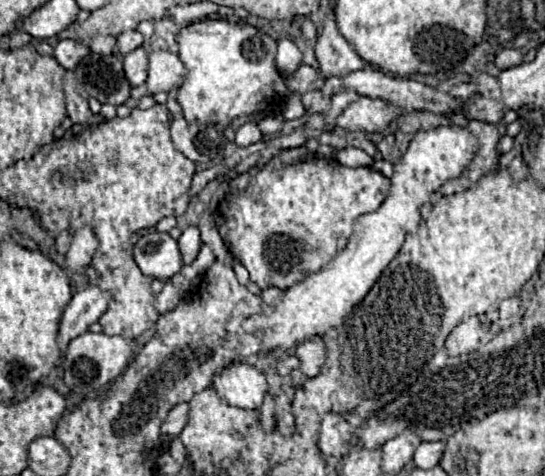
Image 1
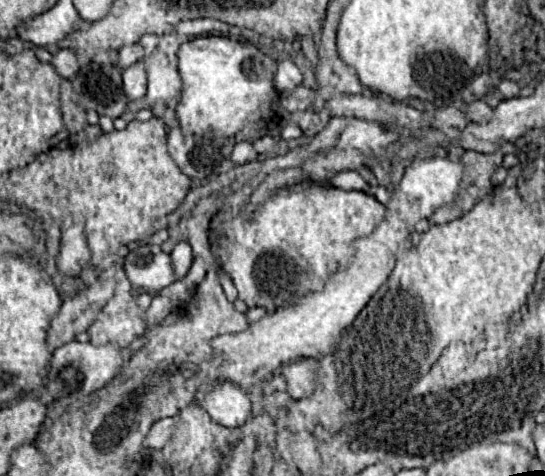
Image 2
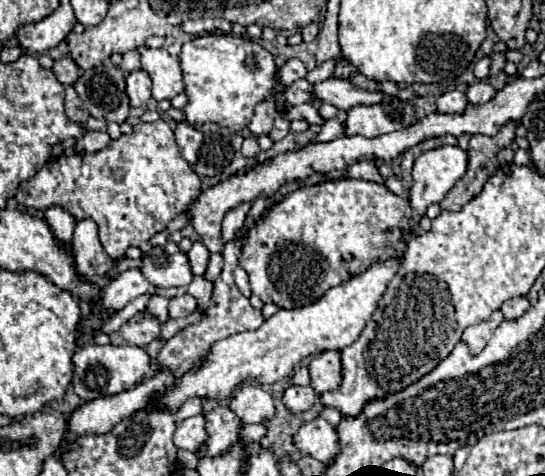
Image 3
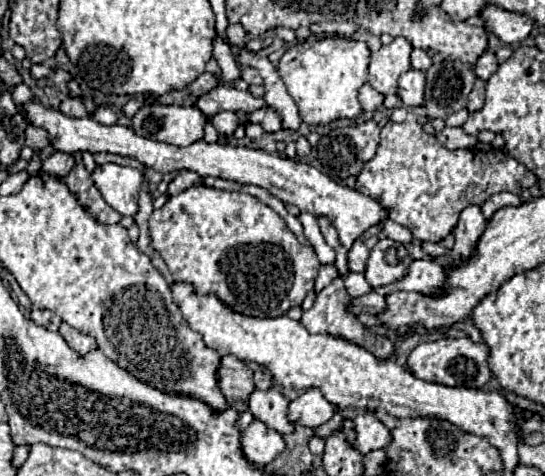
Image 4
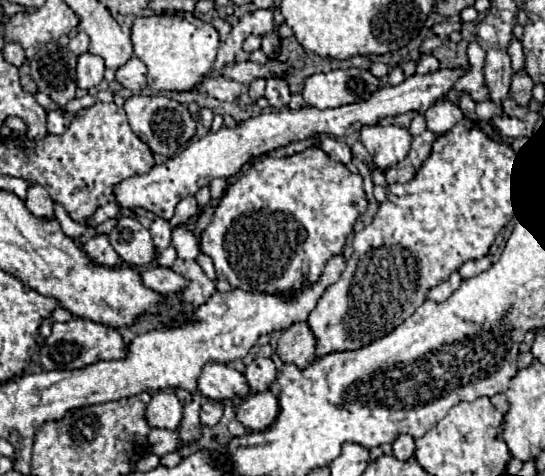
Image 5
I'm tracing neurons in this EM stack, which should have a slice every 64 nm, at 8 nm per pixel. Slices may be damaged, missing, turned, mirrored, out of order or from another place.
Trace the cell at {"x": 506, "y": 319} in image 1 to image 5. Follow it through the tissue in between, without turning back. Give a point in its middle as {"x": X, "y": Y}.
{"x": 471, "y": 268}

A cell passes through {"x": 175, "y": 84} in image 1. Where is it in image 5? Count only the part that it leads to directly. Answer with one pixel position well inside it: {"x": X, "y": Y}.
{"x": 107, "y": 41}

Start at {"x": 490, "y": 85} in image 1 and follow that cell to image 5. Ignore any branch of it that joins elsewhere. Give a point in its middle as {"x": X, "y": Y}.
{"x": 426, "y": 64}

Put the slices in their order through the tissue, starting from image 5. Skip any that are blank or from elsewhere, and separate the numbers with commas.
5, 4, 3, 2, 1

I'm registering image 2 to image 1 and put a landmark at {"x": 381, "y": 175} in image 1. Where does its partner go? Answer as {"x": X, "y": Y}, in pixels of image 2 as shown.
{"x": 375, "y": 200}

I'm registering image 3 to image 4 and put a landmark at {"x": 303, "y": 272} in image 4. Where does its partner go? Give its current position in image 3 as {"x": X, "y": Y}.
{"x": 256, "y": 268}

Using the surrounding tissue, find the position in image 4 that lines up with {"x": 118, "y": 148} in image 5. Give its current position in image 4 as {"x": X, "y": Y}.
{"x": 390, "y": 168}

